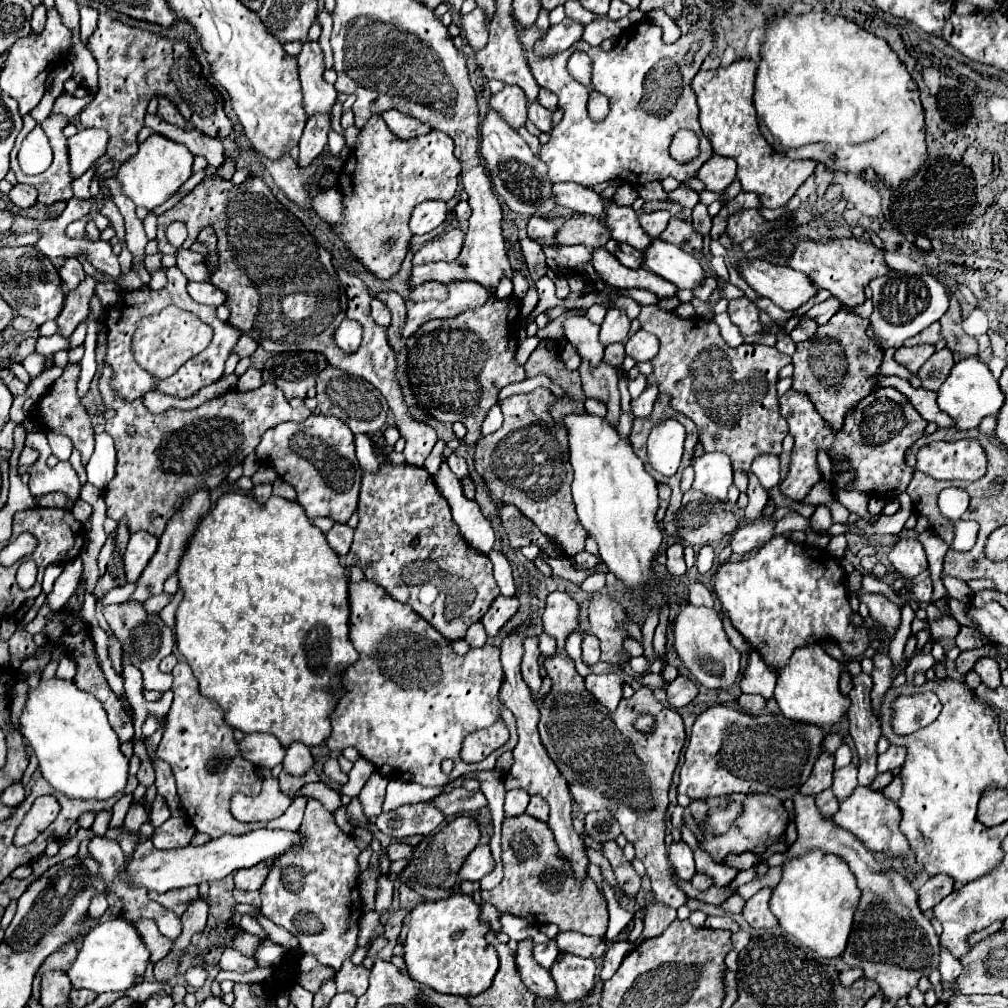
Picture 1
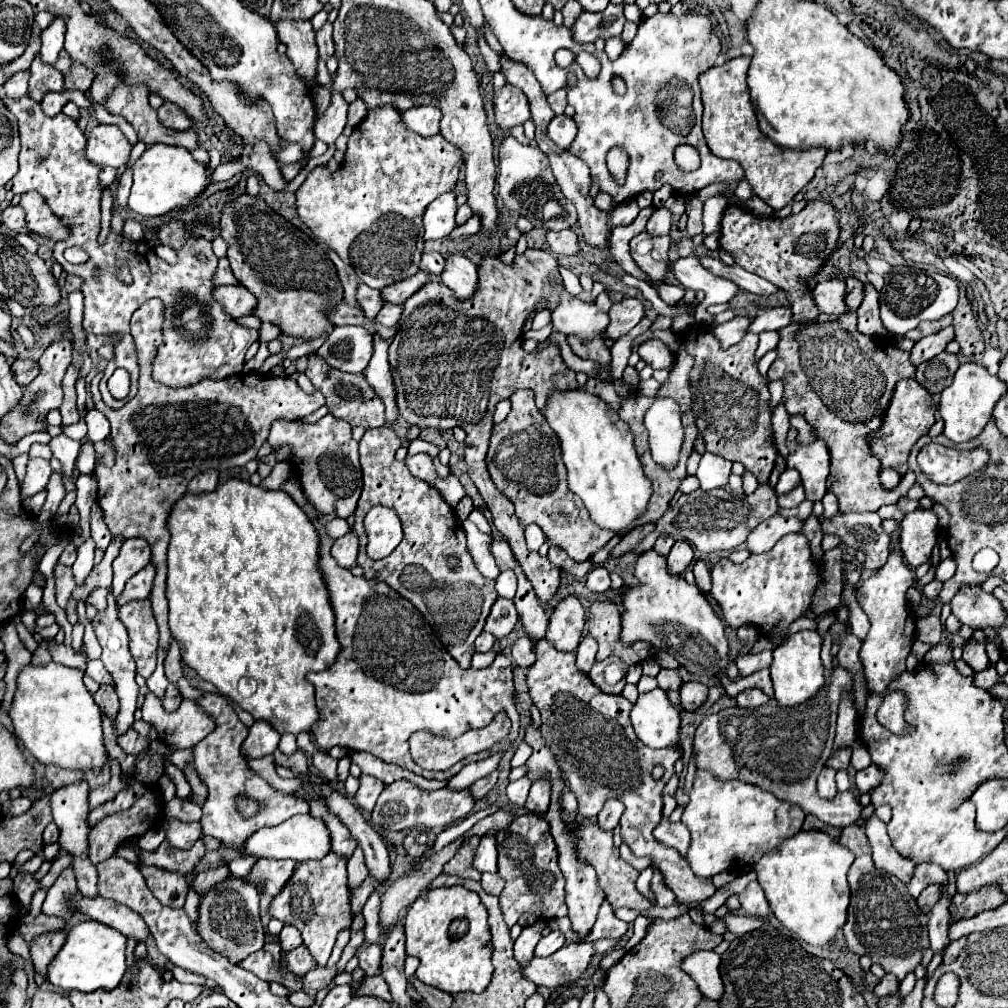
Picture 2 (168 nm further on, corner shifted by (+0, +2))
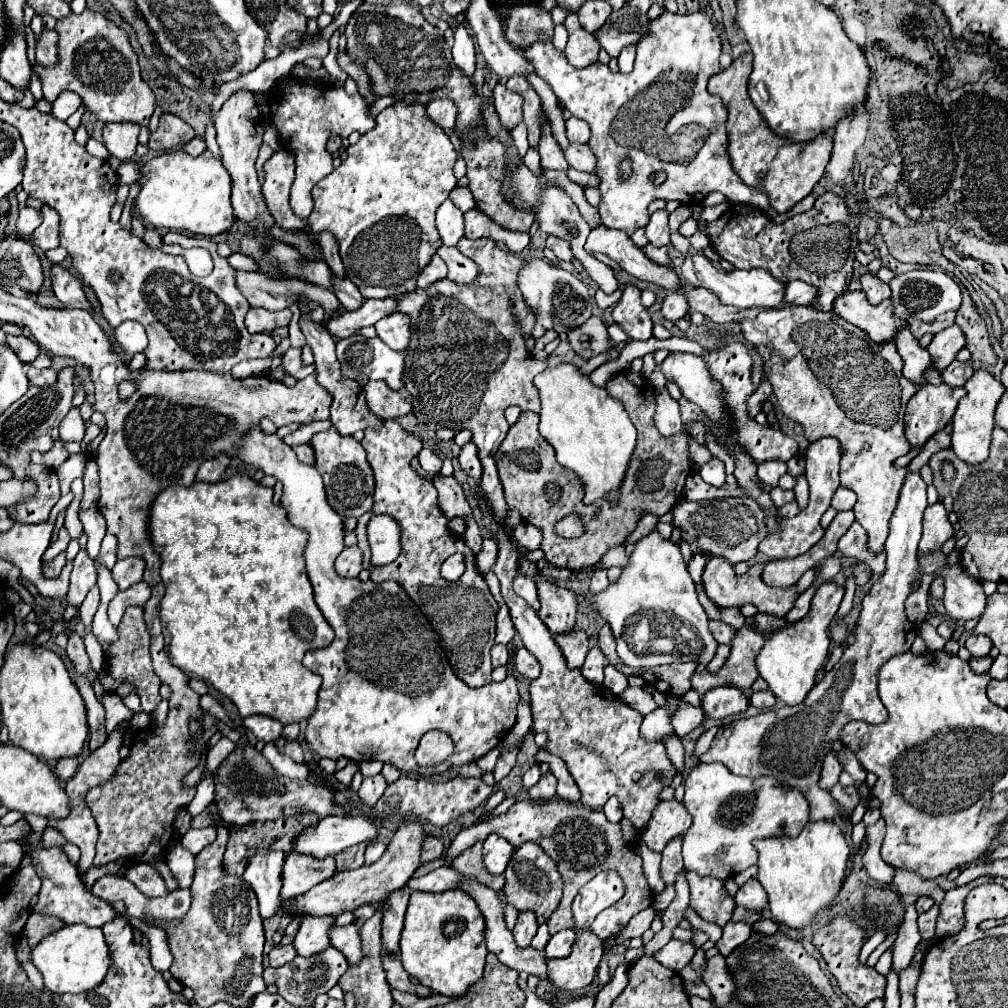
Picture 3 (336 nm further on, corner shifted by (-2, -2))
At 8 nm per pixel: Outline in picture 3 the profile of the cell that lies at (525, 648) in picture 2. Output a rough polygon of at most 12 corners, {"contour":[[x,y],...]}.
{"contour":[[526,648],[516,650],[514,666],[528,680],[540,676],[538,660]]}

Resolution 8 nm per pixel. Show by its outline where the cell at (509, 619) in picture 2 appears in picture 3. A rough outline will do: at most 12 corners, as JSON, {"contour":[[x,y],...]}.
{"contour":[[508,606],[498,610],[496,644],[508,644],[516,630]]}

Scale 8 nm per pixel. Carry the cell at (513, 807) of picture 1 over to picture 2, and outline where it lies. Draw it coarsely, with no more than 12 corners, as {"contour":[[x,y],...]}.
{"contour":[[526,778],[508,784],[508,802],[522,808],[532,782]]}

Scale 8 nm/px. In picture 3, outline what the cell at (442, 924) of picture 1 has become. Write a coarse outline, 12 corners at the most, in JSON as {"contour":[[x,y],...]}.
{"contour":[[462,890],[412,892],[400,962],[464,996],[486,960],[484,918]]}

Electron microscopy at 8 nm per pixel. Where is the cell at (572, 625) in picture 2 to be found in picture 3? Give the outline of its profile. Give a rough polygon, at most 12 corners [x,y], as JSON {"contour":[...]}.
{"contour":[[584,630],[554,638],[568,668],[582,668],[588,652]]}

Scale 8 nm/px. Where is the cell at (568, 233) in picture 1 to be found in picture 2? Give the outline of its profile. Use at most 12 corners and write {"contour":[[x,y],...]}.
{"contour":[[572,228],[550,230],[546,242],[556,254],[576,254],[578,236]]}

